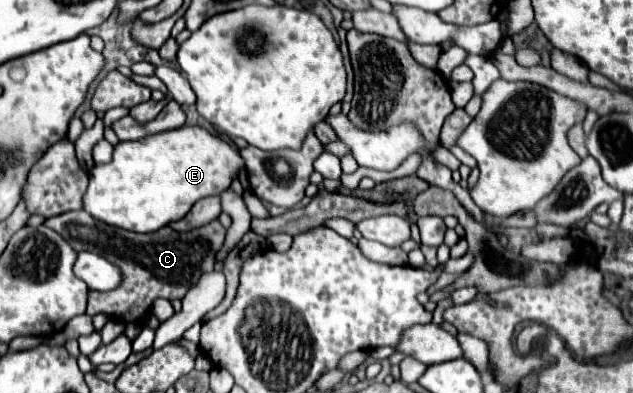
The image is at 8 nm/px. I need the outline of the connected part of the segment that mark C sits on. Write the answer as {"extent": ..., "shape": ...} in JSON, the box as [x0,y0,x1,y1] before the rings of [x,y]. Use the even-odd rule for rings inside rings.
{"extent":[43,210,225,324],"shape":[[[79,210],[53,216],[43,224],[61,234],[73,246],[73,250],[95,252],[105,260],[117,264],[117,268],[123,274],[123,282],[121,286],[117,286],[117,290],[89,292],[87,314],[95,316],[101,312],[111,318],[119,318],[121,322],[135,324],[143,322],[141,318],[149,314],[153,300],[181,300],[203,272],[213,270],[215,254],[225,240],[225,228],[219,220],[213,220],[189,232],[175,232],[169,226],[165,226],[151,234],[137,234],[129,230],[117,230],[115,226],[105,226],[105,222],[97,222],[95,218],[89,218],[85,210]]]}

